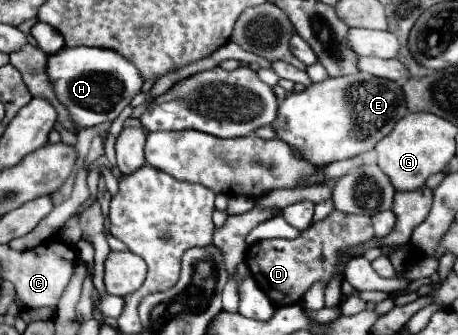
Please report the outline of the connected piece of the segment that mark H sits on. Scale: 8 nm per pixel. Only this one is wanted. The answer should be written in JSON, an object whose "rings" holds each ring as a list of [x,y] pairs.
{"rings":[[[64,47],[60,53],[48,57],[46,71],[58,101],[66,105],[78,127],[92,127],[104,121],[114,121],[144,85],[144,77],[134,67],[134,63],[110,49]]]}

